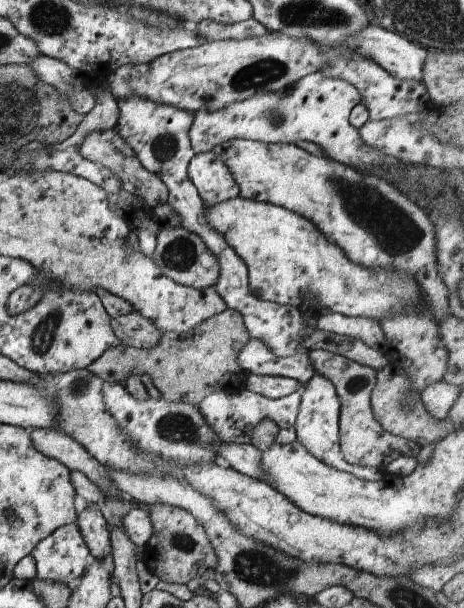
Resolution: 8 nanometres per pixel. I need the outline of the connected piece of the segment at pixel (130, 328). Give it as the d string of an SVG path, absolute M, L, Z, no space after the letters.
M134 309L126 315L111 318L110 326L119 341L119 347L128 349L149 350L162 335L152 321Z

